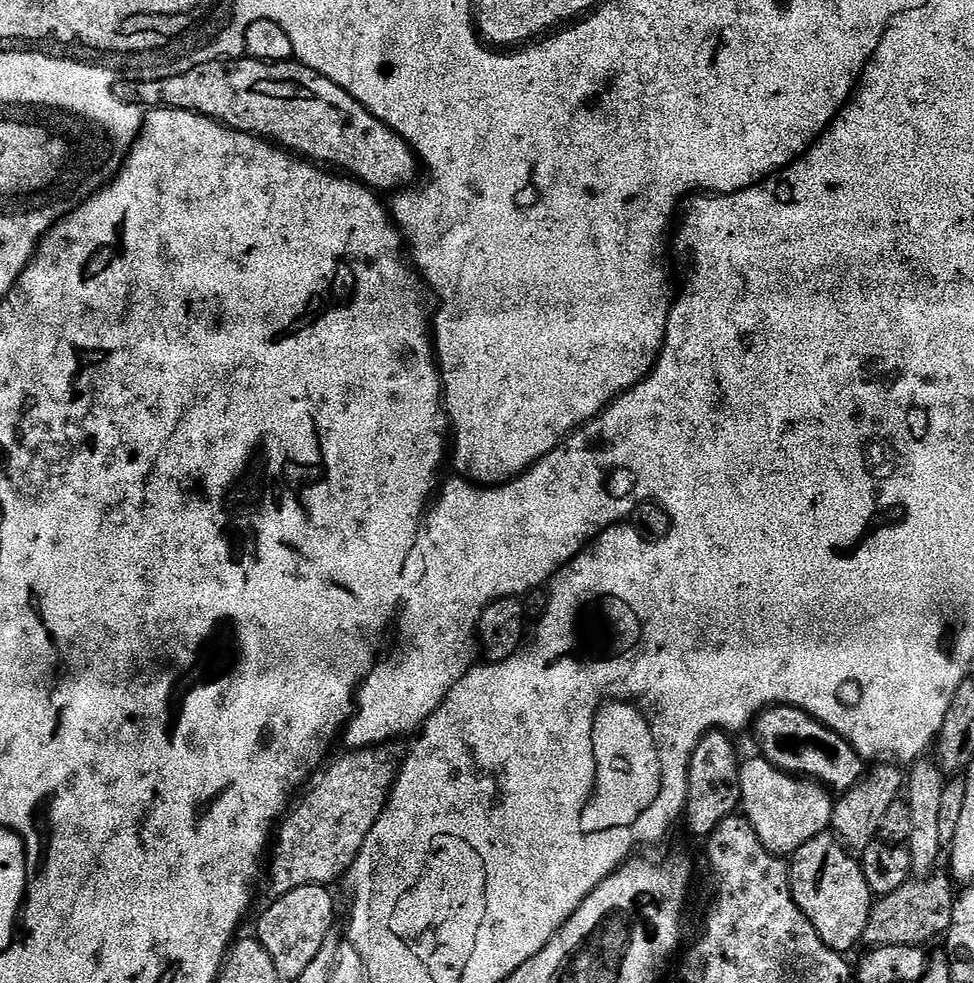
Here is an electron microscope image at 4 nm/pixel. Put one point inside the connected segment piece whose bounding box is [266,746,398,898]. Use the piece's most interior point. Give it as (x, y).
(316, 843)

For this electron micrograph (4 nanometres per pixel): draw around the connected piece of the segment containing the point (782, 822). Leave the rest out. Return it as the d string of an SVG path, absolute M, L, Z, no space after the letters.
M755 759L741 763L739 807L767 852L791 857L807 840L829 831L833 797L829 789L813 781L780 772L766 759Z

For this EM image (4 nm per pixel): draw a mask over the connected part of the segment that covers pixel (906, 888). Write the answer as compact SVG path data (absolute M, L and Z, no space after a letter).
M924 874L909 879L888 896L879 897L872 905L862 937L865 945L872 948L886 946L927 945L927 940L943 937L950 926L954 884L947 875Z

